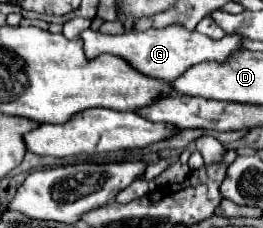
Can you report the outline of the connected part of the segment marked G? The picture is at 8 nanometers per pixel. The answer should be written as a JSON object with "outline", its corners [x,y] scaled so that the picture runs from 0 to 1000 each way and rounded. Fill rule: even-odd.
{"outline":[[[643,110],[627,127],[567,136],[490,136],[468,154],[392,154],[376,136],[331,127],[308,145],[308,171],[323,180],[323,241],[338,259],[369,250],[376,232],[452,241],[498,285],[513,285],[521,311],[559,320],[567,338],[605,338],[620,355],[665,355],[665,338],[688,338],[726,285],[749,285],[764,268],[848,276],[924,215],[916,154],[856,154],[848,171],[802,171],[749,136],[711,136],[688,110]]]}

